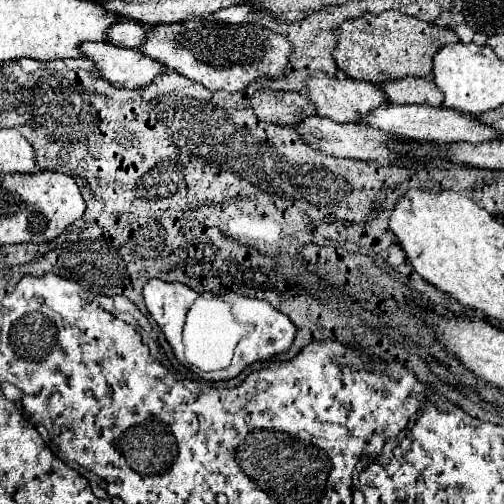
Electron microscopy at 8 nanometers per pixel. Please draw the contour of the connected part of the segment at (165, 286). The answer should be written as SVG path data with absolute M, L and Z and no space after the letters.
M150 279L144 287L144 301L154 321L178 335L186 315L186 285Z

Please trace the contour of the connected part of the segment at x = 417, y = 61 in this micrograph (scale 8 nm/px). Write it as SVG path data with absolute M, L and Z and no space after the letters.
M386 11L382 15L366 13L354 21L340 25L338 45L334 59L338 67L350 77L382 85L402 77L426 77L432 73L432 57L444 45L458 43L458 35L448 27L424 23L416 17L402 15L400 11Z

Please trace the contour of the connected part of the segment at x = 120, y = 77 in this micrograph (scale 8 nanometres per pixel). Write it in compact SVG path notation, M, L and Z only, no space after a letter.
M84 43L80 49L114 87L140 89L166 71L164 63L146 57L136 49L122 49L112 43Z

